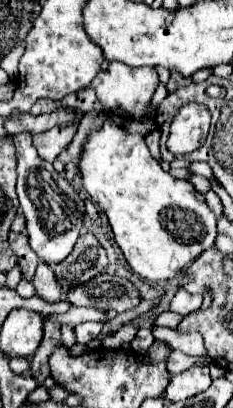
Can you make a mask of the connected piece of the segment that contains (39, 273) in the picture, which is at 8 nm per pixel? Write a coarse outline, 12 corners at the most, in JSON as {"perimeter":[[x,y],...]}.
{"perimeter":[[38,263],[32,283],[48,303],[60,301],[62,289],[48,263]]}

